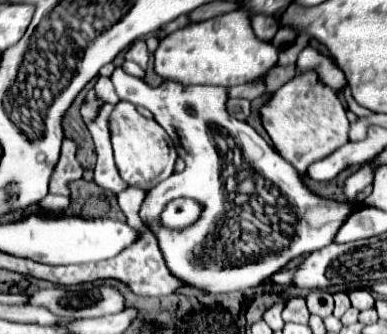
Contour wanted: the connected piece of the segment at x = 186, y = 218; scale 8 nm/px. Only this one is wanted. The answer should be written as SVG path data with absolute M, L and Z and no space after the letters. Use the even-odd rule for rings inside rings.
M174 199L164 209L164 225L166 227L188 227L188 223L200 217L200 203L194 199Z

